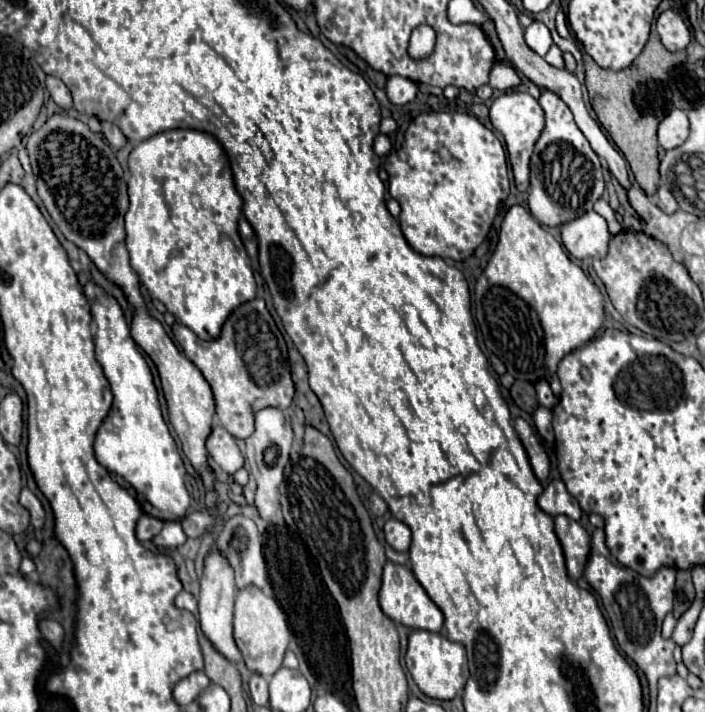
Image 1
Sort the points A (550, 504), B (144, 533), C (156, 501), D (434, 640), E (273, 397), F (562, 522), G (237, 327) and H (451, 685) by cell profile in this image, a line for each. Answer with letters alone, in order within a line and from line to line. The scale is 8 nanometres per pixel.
A
B
C
D H
E G
F

